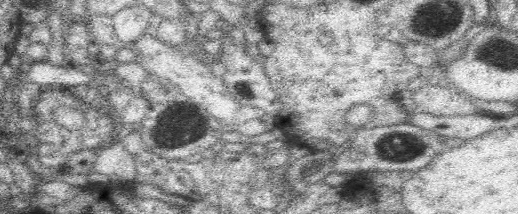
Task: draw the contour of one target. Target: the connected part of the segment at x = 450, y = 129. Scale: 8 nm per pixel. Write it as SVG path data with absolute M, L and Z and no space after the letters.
M409 111L409 123L435 132L443 140L461 138L471 140L492 132L495 116L481 116L480 113L457 116L435 116L429 113Z

